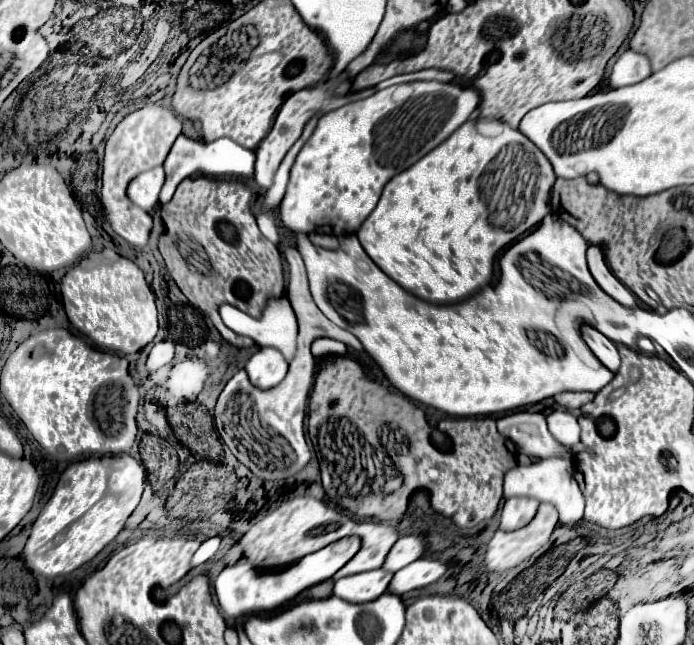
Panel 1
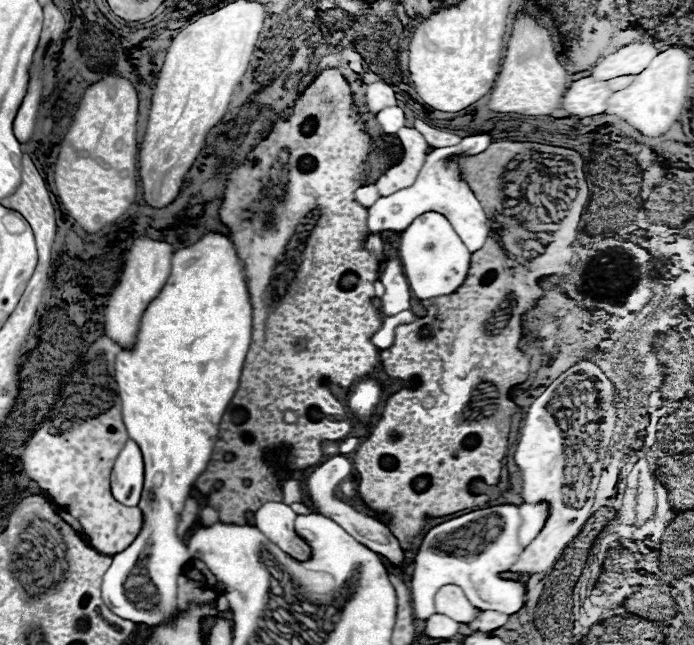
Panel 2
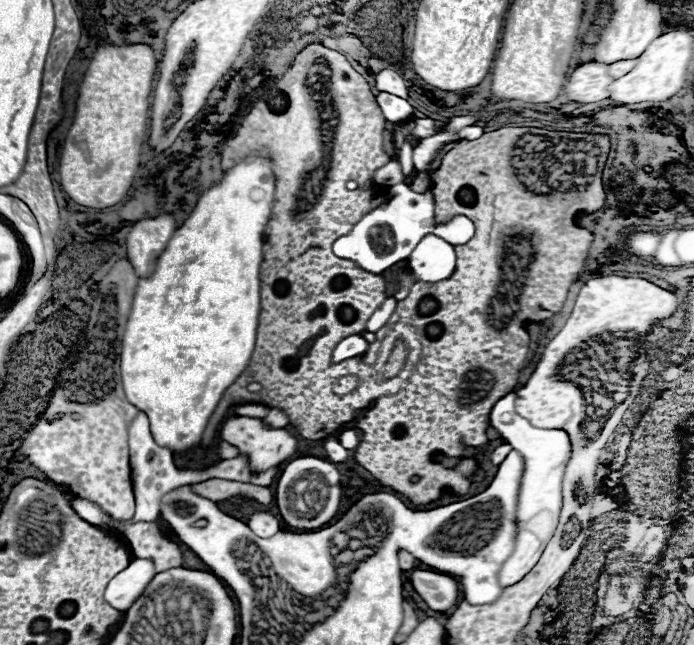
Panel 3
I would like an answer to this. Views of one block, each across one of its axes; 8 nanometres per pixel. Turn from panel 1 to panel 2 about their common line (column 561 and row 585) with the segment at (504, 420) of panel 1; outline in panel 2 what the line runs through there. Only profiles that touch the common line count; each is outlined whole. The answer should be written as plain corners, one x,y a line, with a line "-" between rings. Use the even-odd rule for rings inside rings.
446,584
440,588
440,592
436,592
436,612
444,614
456,622
468,624
476,616
478,608
468,604
462,588
458,588
454,584

